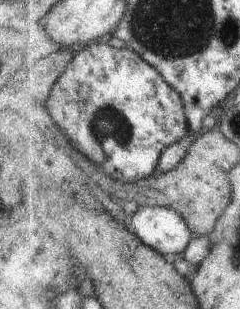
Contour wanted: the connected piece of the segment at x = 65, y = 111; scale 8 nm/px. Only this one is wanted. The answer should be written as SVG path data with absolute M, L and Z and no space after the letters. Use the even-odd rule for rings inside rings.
M105 40L87 45L84 51L76 55L44 103L49 108L51 119L68 135L72 145L86 153L92 162L100 163L105 173L113 179L124 183L136 183L156 174L165 151L194 133L183 95L166 81L164 75L137 51L128 47L110 47ZM83 84L91 89L88 100L80 99L78 94Z

